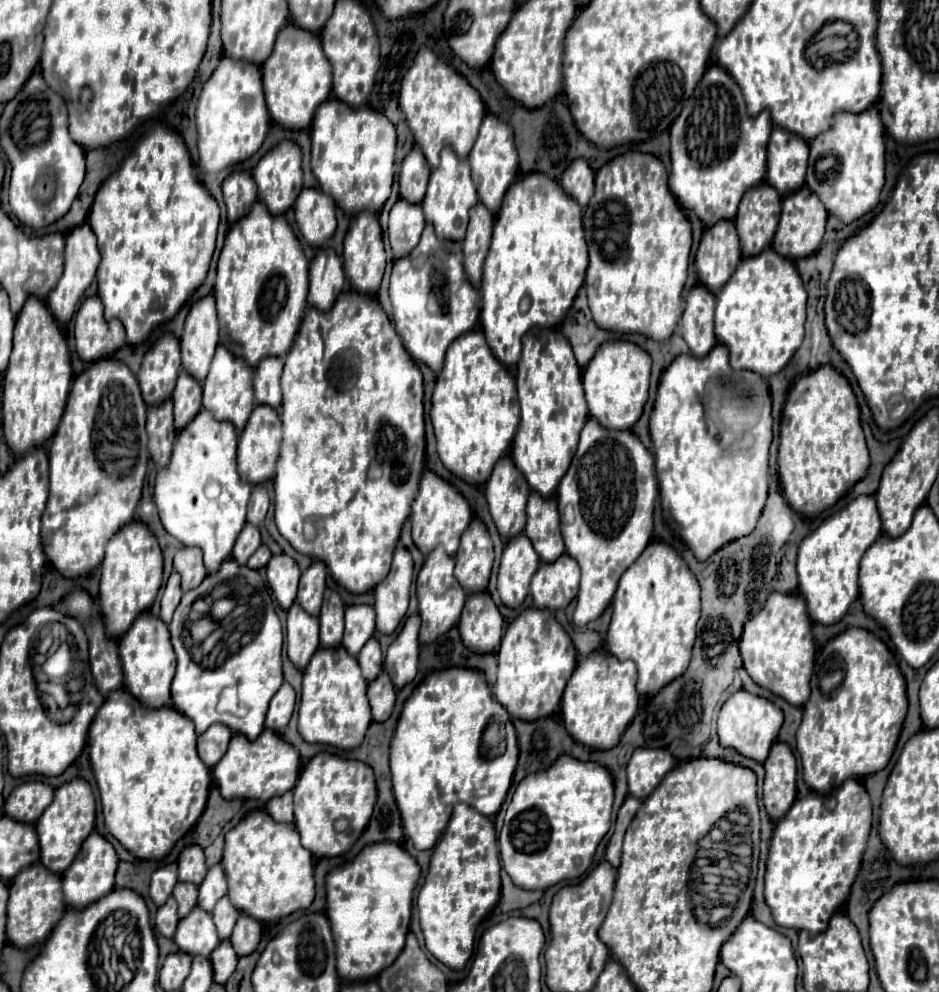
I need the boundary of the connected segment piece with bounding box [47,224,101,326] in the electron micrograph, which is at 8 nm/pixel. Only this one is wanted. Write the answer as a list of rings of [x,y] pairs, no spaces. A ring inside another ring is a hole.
[[[83,224],[79,230],[71,230],[71,234],[67,234],[65,242],[67,242],[65,244],[65,270],[63,270],[55,290],[47,298],[47,308],[61,326],[67,326],[69,320],[73,318],[73,314],[77,312],[77,306],[83,300],[85,290],[91,286],[97,266],[99,266],[99,260],[101,260],[99,248],[95,242],[95,234],[89,224]]]

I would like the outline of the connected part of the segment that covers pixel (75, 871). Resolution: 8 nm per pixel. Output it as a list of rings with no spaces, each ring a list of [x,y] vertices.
[[[93,832],[81,846],[79,856],[75,862],[63,872],[63,898],[65,904],[73,910],[83,910],[85,906],[97,902],[99,898],[107,896],[115,888],[115,872],[117,872],[119,858],[115,854],[115,848],[97,832]]]

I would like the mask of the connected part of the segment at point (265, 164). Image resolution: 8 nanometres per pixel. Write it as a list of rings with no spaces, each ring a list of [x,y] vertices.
[[[281,142],[273,150],[269,150],[261,162],[253,170],[253,180],[259,190],[259,202],[267,206],[267,210],[275,216],[285,214],[297,200],[303,190],[303,172],[301,172],[301,150],[293,142]]]

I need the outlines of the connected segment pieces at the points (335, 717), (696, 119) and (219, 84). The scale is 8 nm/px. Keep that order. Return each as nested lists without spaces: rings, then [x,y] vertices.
[[[343,646],[337,648],[319,648],[307,668],[303,670],[303,692],[301,692],[301,704],[299,704],[299,734],[309,744],[327,744],[341,750],[355,750],[361,746],[365,732],[371,724],[371,708],[367,700],[367,682],[361,676],[357,658],[347,654]]]
[[[717,64],[711,66],[711,68],[705,72],[705,76],[701,78],[701,82],[699,82],[699,86],[695,88],[693,96],[685,102],[685,106],[683,106],[683,110],[681,110],[681,114],[679,114],[679,118],[677,118],[677,120],[673,122],[673,126],[671,126],[671,174],[669,174],[669,190],[671,190],[671,194],[675,196],[677,204],[679,204],[683,210],[695,212],[697,218],[703,222],[705,228],[717,224],[719,220],[733,220],[735,214],[737,214],[737,206],[739,206],[739,202],[741,202],[741,196],[743,196],[749,188],[755,188],[755,186],[759,186],[759,184],[765,180],[765,172],[767,172],[767,168],[765,168],[765,162],[767,162],[767,142],[769,142],[771,128],[773,128],[773,126],[771,126],[771,118],[767,118],[767,114],[759,114],[759,118],[751,118],[751,116],[747,114],[747,108],[743,106],[743,98],[741,98],[739,86],[735,86],[735,80],[733,80],[721,66],[717,66]]]
[[[223,56],[215,74],[205,82],[197,102],[197,146],[201,172],[217,174],[227,166],[245,162],[263,144],[269,130],[269,114],[263,102],[261,70],[257,66],[243,66],[233,58]]]

